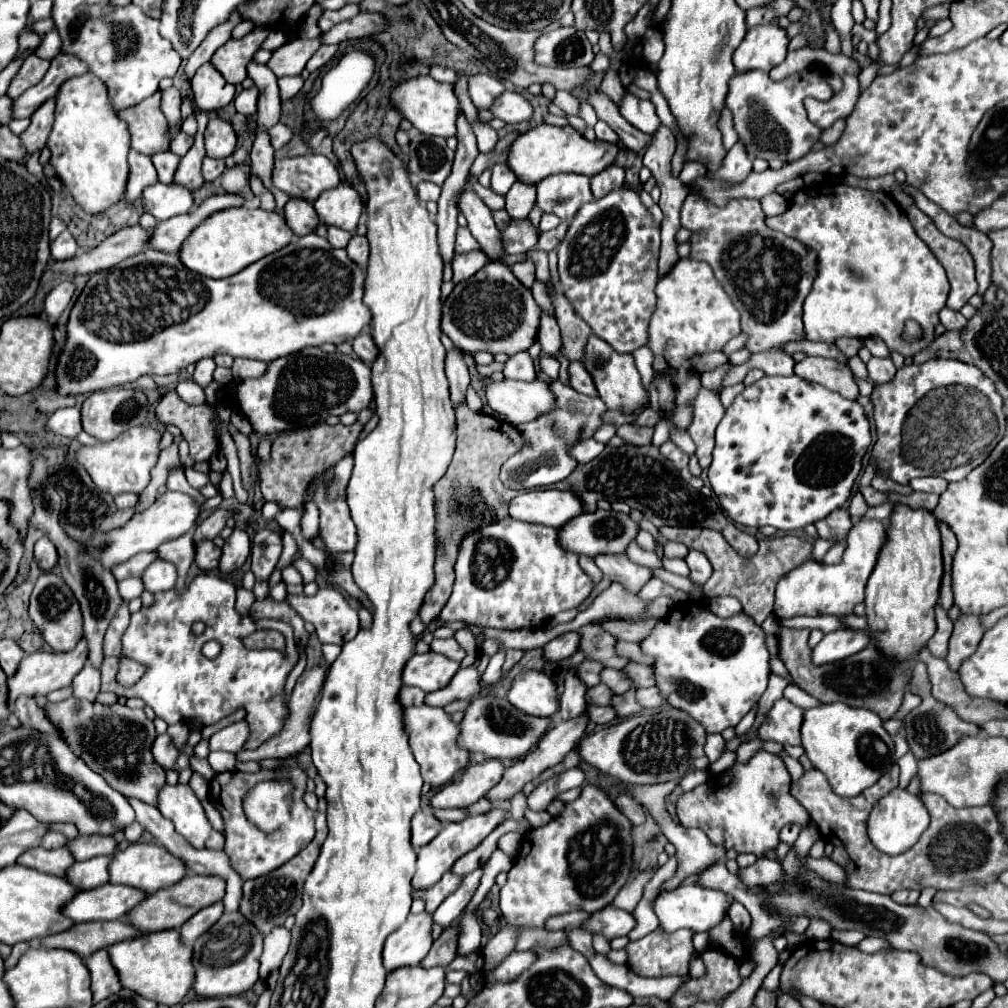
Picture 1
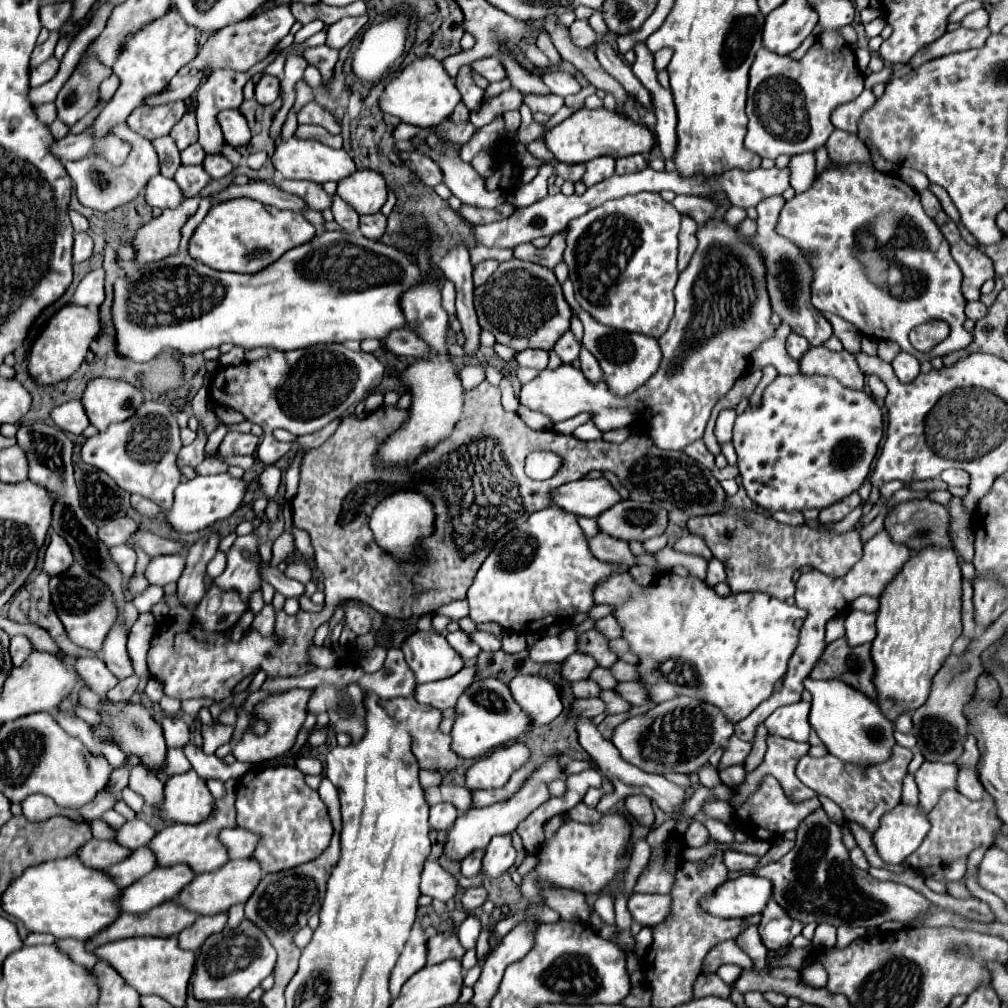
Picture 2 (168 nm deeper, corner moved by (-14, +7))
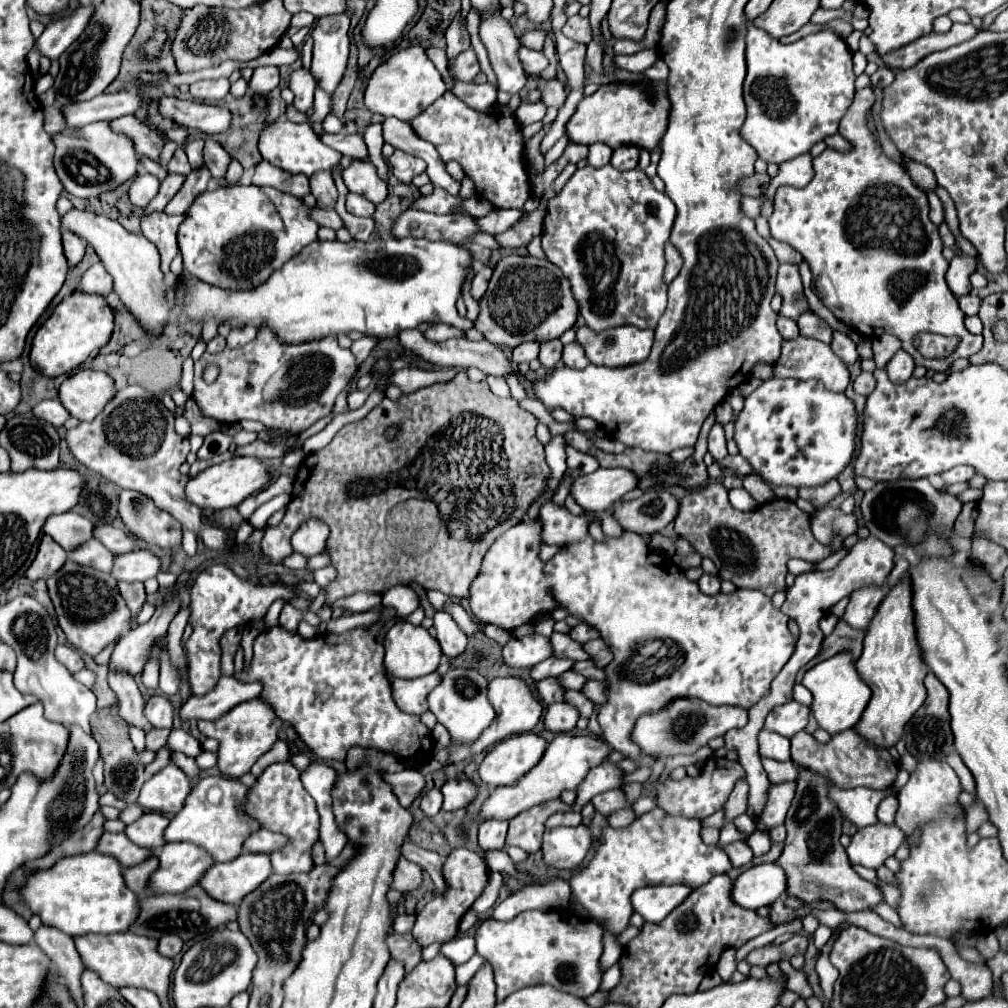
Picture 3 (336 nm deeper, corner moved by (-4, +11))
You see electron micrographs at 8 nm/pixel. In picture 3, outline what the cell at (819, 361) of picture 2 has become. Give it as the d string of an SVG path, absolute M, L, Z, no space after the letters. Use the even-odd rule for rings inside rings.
M794 338L794 340L784 340L782 342L782 354L778 362L774 364L774 376L776 378L796 378L796 380L822 380L826 390L832 392L844 392L846 386L850 384L850 372L846 364L832 352L832 348L820 340L814 338Z

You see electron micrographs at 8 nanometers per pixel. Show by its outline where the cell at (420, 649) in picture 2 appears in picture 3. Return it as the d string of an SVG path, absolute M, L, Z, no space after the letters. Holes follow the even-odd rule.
M396 622L384 636L384 668L398 678L418 678L438 668L442 650L422 626Z

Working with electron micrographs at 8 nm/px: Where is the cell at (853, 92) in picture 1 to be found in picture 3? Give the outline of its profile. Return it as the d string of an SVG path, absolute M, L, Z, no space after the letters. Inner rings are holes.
M872 86L858 90L838 130L852 144L850 152L824 150L820 156L814 158L814 178L804 188L778 188L774 212L768 218L770 232L776 240L794 246L804 256L804 260L810 262L820 300L840 322L854 328L866 338L876 336L876 330L894 334L902 340L902 348L912 354L918 366L924 366L926 370L934 372L946 372L950 370L954 360L970 358L972 354L980 352L982 336L974 336L964 328L964 312L960 310L958 300L950 294L950 288L946 286L944 274L948 270L948 260L942 256L938 226L934 226L928 218L926 194L922 194L922 190L912 184L906 166L896 164L882 152L880 144L874 140L868 128L868 112L872 106ZM918 332L960 336L962 340L952 356L944 360L926 360L914 348L914 338L918 336Z

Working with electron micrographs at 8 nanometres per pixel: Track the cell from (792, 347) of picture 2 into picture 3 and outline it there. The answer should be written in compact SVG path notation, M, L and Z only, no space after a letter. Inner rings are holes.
M780 316L780 318L778 318L778 332L782 334L782 338L784 338L784 340L798 338L798 324L796 324L796 320Z

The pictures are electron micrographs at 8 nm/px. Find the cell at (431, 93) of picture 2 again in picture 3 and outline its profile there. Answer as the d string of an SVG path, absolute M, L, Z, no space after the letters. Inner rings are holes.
M410 46L410 48L404 48L392 54L384 64L380 64L374 70L374 74L368 80L366 92L364 92L364 104L368 110L376 114L394 116L394 118L410 122L416 114L422 114L422 110L426 110L434 100L438 100L446 90L448 88L440 72L428 60L424 48Z

